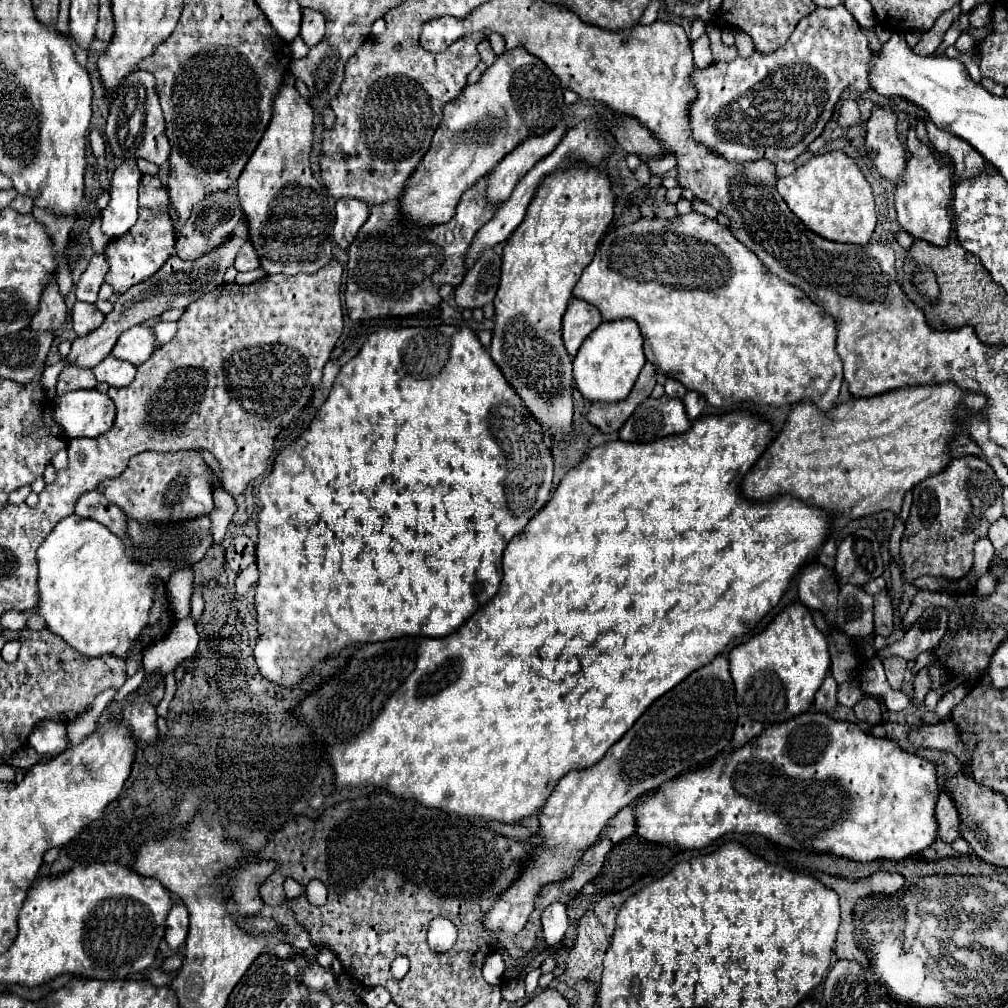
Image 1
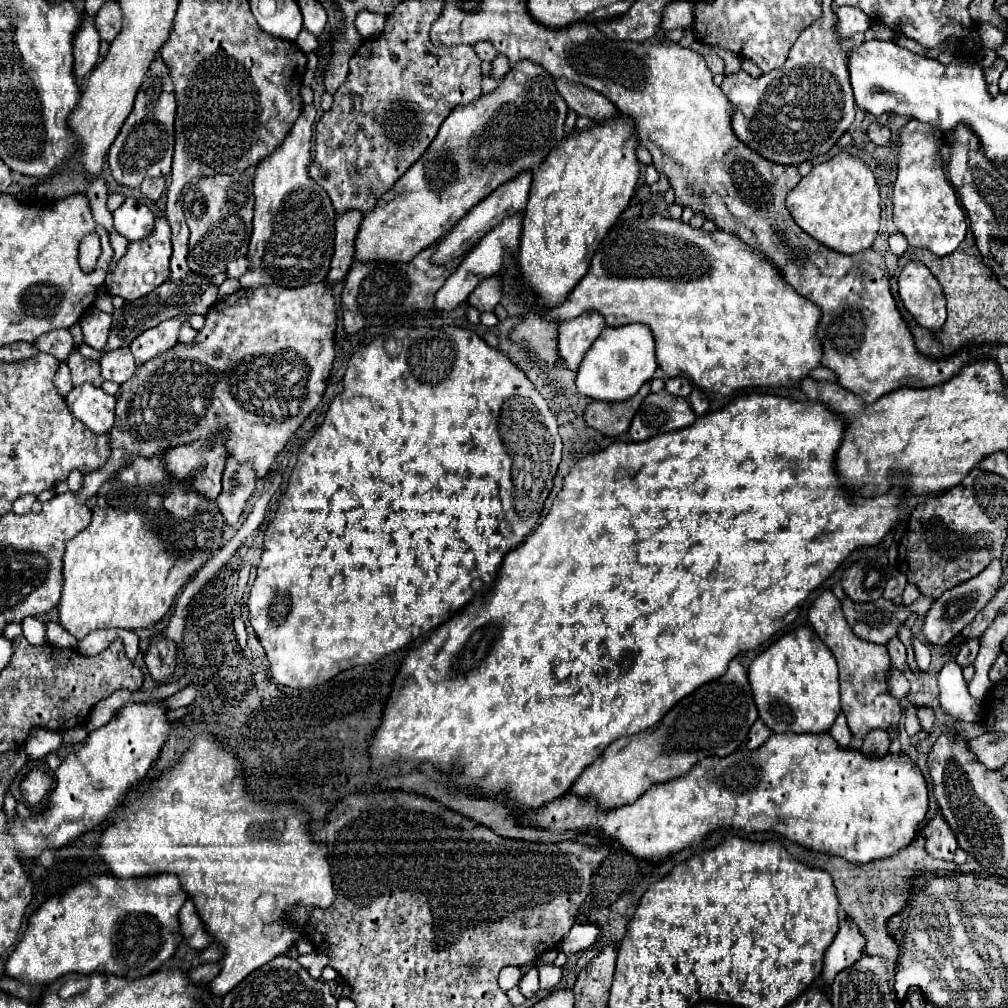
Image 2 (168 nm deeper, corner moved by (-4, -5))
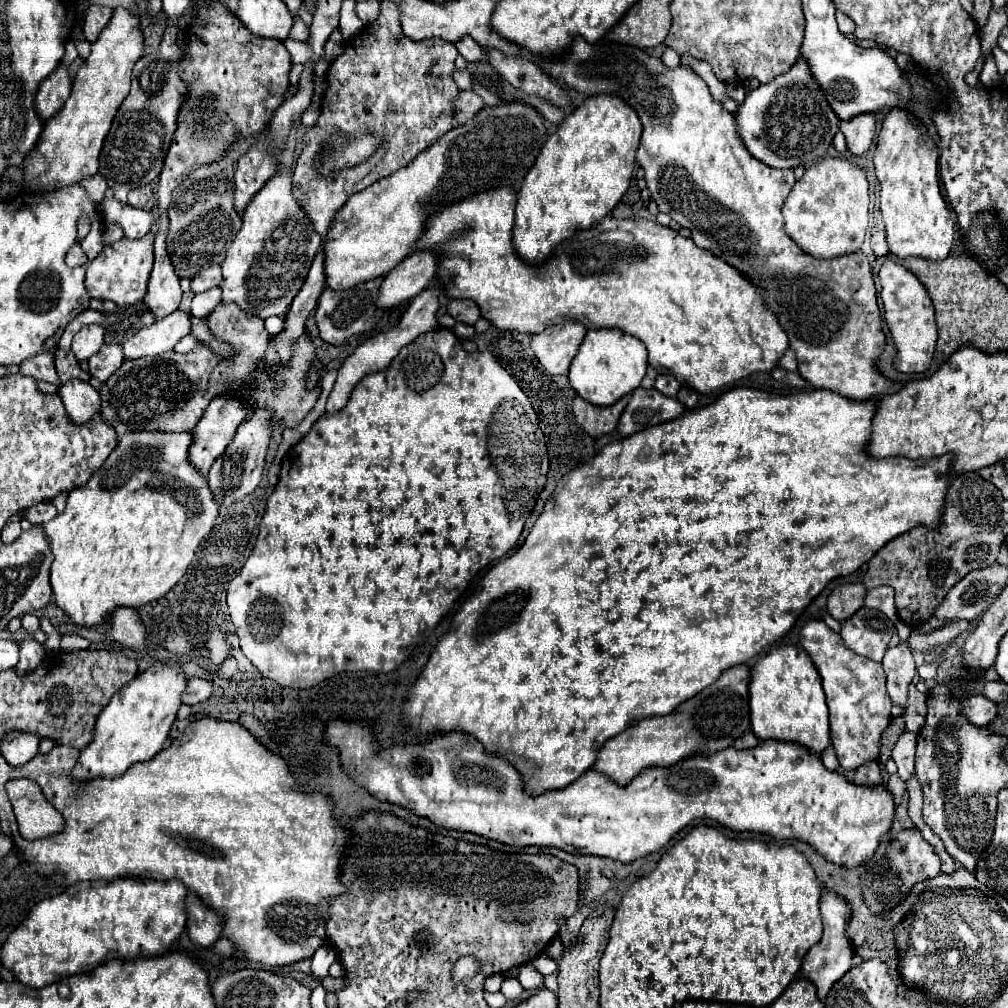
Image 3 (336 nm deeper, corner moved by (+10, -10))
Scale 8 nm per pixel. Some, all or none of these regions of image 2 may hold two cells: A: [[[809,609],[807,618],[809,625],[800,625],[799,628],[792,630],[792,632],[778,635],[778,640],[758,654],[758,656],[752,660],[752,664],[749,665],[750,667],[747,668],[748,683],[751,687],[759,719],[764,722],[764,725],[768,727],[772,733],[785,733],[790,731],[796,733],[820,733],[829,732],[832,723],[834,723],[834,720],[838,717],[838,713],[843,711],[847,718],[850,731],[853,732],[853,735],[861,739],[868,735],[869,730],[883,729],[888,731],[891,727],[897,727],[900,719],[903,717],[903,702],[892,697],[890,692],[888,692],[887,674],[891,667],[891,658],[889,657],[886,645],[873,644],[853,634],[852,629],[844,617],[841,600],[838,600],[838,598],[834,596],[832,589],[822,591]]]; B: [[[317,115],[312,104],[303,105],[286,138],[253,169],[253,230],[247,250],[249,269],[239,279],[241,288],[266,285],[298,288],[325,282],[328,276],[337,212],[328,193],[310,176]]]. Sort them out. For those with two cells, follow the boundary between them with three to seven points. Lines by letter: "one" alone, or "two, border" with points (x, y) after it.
A: two, border (809, 624), (830, 650), (835, 660), (838, 669), (841, 710)
B: one

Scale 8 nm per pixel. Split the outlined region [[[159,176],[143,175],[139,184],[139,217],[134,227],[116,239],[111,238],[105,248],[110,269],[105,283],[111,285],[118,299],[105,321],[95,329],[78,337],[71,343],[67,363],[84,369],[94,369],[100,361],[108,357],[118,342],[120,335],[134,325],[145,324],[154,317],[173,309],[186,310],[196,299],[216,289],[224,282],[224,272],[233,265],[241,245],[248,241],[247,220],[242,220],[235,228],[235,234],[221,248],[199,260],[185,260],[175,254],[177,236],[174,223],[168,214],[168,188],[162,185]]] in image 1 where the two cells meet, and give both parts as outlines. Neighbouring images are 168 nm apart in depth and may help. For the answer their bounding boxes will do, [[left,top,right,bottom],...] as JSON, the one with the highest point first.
[[105,175,177,294],[67,219,248,370]]

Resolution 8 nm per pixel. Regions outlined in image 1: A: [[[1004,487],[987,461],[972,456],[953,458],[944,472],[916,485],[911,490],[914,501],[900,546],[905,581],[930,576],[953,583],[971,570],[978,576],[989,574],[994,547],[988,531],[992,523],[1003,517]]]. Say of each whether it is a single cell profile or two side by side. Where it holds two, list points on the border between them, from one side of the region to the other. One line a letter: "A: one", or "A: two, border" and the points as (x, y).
A: two, border (987, 536), (981, 537), (973, 545), (972, 569)

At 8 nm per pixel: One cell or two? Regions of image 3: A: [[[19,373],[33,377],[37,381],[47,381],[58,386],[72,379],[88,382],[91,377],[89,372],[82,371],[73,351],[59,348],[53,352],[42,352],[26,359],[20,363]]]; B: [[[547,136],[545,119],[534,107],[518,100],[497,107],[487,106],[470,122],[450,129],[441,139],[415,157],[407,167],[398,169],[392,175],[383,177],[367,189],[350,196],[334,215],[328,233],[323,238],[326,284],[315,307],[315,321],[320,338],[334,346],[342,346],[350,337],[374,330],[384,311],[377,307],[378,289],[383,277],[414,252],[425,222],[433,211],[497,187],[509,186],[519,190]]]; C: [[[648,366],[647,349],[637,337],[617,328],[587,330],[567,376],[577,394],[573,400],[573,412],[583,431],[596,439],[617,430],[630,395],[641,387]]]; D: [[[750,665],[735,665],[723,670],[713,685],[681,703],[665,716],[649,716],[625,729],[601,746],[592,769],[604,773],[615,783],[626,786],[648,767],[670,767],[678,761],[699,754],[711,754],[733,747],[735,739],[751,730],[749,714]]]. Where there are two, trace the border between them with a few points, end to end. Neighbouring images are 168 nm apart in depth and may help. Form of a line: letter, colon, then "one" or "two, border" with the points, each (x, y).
A: two, border (53, 352), (53, 365), (61, 383)
B: two, border (382, 277), (377, 276), (345, 290), (325, 288)
C: two, border (629, 395), (625, 394), (607, 406), (593, 404), (581, 396), (577, 396)
D: one

